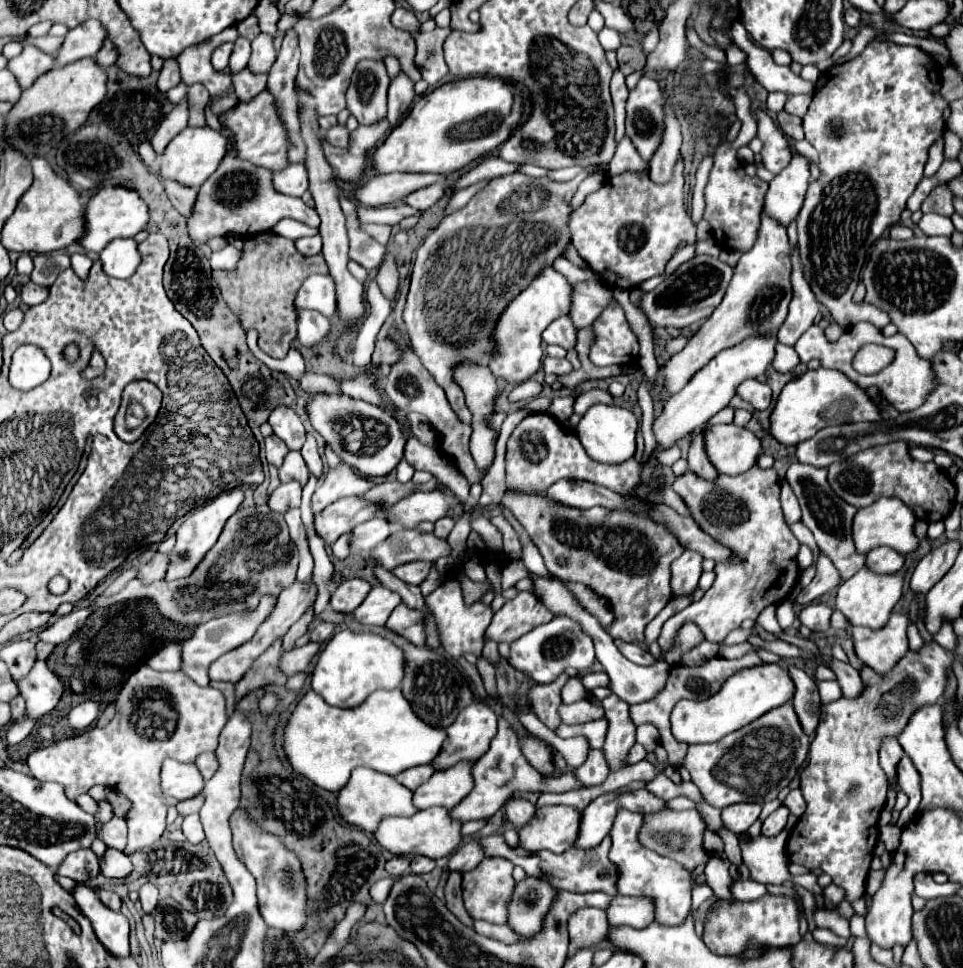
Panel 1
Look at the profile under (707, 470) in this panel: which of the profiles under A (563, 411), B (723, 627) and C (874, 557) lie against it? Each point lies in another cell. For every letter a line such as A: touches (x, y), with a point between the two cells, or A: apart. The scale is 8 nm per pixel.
A: apart
B: touches (701, 477)
C: apart

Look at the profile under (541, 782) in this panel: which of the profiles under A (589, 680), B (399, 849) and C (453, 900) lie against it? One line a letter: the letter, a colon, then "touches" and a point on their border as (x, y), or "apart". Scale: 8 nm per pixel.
A: apart
B: touches (453, 818)
C: apart

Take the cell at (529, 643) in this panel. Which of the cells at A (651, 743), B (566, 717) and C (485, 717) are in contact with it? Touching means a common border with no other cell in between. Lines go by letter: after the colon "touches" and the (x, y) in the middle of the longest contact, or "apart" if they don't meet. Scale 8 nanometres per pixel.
A: apart
B: apart
C: apart

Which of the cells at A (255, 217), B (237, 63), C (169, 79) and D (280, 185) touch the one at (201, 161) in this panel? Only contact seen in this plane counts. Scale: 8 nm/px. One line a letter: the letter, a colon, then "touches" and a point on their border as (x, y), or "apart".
A: touches (213, 171)
B: apart
C: apart
D: apart

